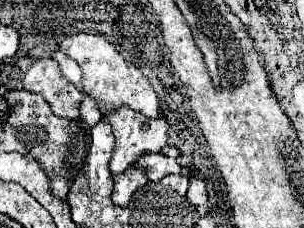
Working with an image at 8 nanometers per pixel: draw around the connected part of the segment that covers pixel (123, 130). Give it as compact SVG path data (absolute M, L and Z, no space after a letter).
M119 107L109 115L101 117L103 123L113 127L115 149L111 169L113 173L121 173L129 163L125 157L133 157L133 161L141 153L161 151L167 143L167 121L165 119L147 119L129 107Z

